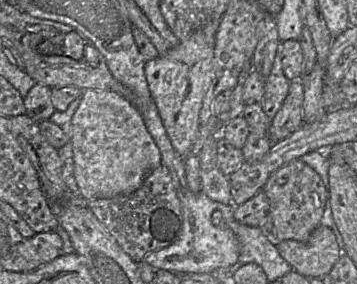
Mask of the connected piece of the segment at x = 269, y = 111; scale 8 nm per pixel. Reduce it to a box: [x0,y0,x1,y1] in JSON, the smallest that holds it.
[261,42,290,122]

